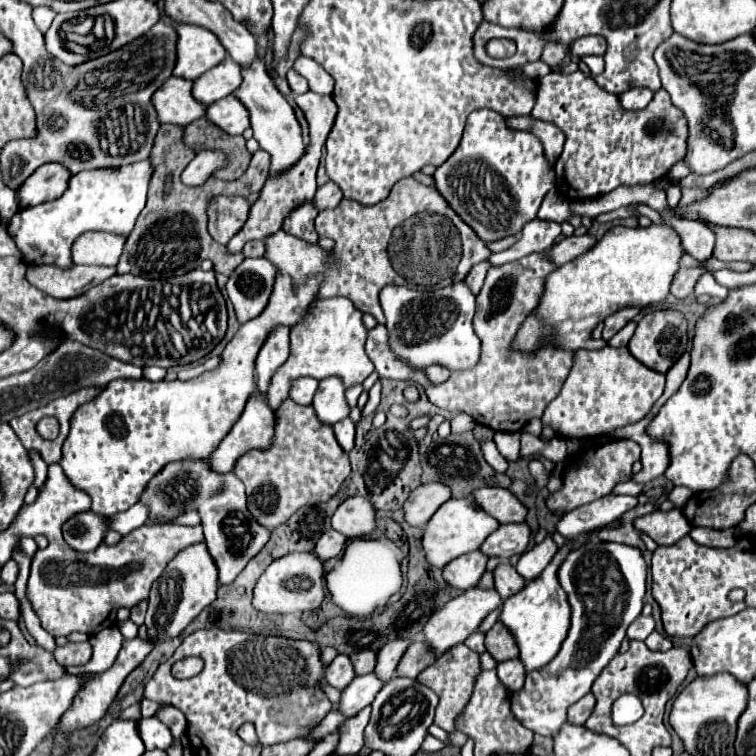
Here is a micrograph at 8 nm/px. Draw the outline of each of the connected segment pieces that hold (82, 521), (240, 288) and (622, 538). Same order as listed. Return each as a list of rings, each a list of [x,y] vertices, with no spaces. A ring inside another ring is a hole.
[[[93,510],[75,514],[63,524],[63,538],[71,548],[79,552],[91,552],[103,542],[107,522],[111,522],[111,518],[103,518]]]
[[[245,258],[227,280],[227,294],[233,302],[237,320],[249,322],[257,318],[271,296],[277,268],[267,258]]]
[[[648,502],[645,505],[636,506],[623,514],[618,521],[620,522],[617,528],[604,528],[599,534],[598,538],[601,541],[619,542],[619,544],[629,544],[629,546],[635,546],[639,548],[641,552],[645,552],[645,544],[639,536],[639,530],[633,526],[634,519],[651,513],[657,509],[656,505],[652,502]]]

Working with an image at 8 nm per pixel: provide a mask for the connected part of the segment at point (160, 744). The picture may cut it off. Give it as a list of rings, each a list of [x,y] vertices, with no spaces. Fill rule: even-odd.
[[[141,718],[139,720],[139,734],[147,746],[147,750],[167,750],[173,744],[171,730],[159,718]]]

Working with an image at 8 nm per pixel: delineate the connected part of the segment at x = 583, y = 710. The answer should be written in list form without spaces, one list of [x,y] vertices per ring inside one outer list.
[[[589,692],[583,700],[575,702],[575,704],[569,708],[567,722],[569,722],[569,724],[575,724],[575,726],[577,726],[577,724],[583,724],[583,722],[591,716],[593,706],[595,706],[595,698],[593,698],[593,694]]]

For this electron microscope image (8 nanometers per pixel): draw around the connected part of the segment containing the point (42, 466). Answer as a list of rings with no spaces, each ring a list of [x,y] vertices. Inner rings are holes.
[[[29,452],[31,456],[33,456],[33,464],[35,464],[35,488],[39,490],[39,486],[45,482],[45,478],[47,478],[47,464],[37,456],[37,452]]]

